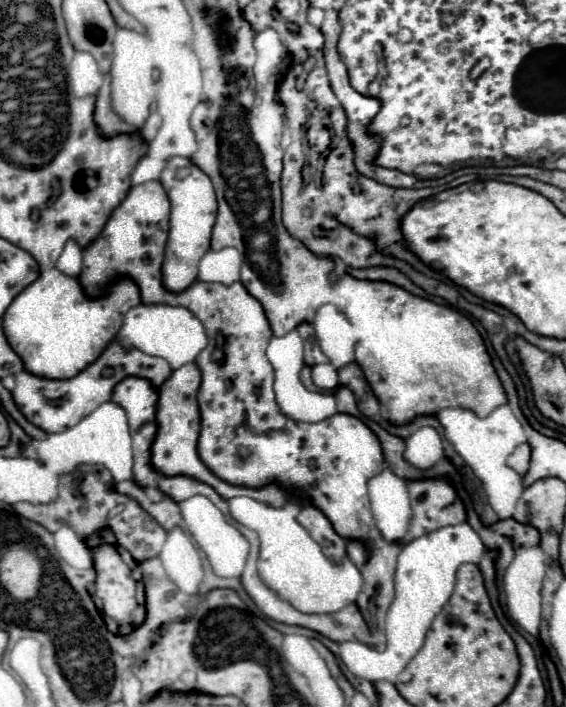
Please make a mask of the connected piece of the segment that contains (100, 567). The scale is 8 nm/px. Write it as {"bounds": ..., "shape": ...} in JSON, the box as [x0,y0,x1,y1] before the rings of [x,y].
{"bounds":[92,543,136,625],"shape":[[[100,543],[92,549],[92,561],[96,571],[96,597],[104,603],[104,613],[116,619],[118,625],[132,623],[132,611],[136,609],[136,581],[130,567],[120,559],[118,549],[108,543]]]}

